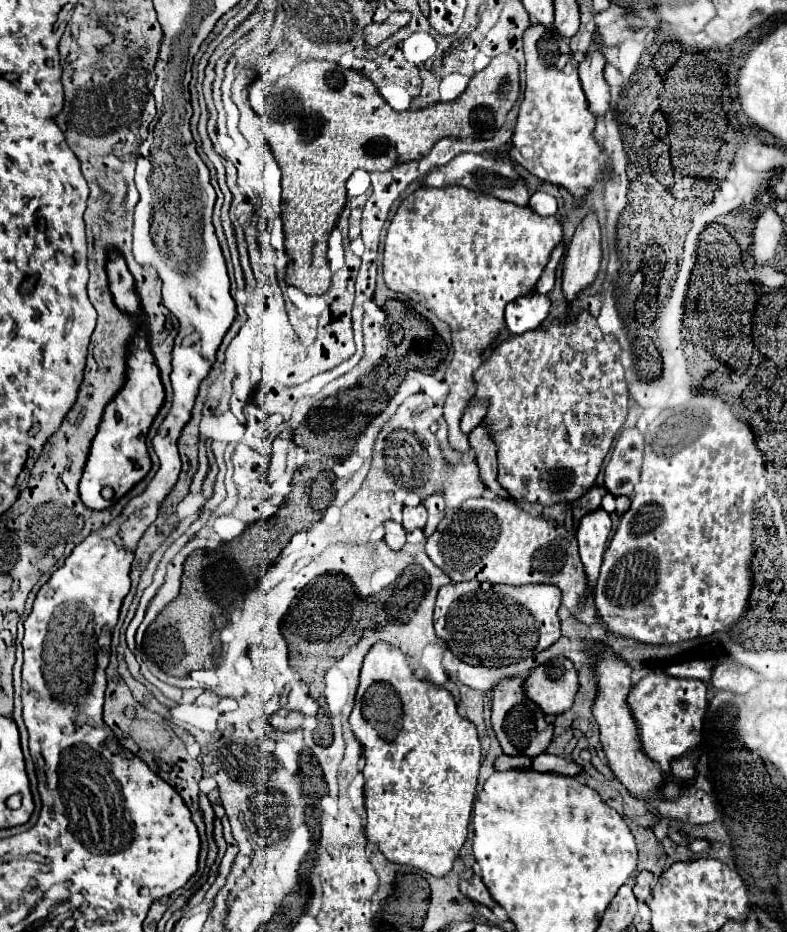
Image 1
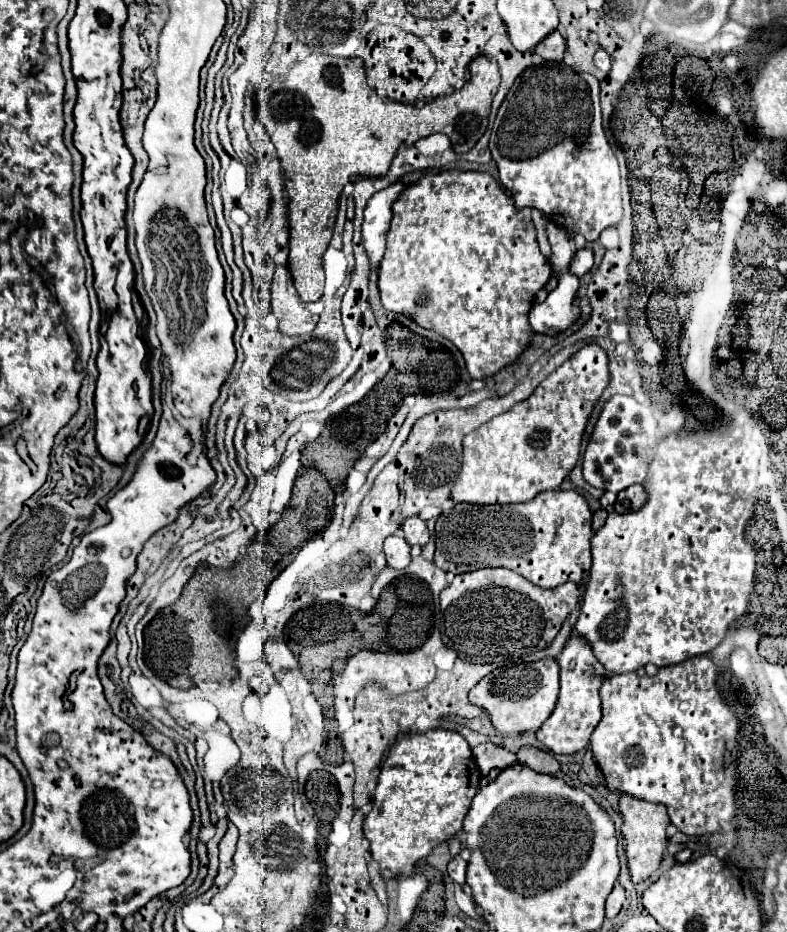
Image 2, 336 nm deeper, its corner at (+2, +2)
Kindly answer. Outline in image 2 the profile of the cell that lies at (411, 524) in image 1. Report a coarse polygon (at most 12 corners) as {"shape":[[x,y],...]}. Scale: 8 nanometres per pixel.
{"shape":[[420,517],[406,519],[404,539],[410,545],[428,543],[428,527]]}

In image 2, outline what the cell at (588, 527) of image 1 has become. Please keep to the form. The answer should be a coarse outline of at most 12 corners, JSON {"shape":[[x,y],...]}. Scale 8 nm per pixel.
{"shape":[[584,639],[560,659],[556,709],[536,731],[554,755],[588,747],[606,669]]}

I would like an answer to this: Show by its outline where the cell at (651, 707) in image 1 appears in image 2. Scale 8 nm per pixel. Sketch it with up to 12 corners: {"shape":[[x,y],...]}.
{"shape":[[698,655],[602,681],[606,789],[686,835],[736,815],[739,726]]}

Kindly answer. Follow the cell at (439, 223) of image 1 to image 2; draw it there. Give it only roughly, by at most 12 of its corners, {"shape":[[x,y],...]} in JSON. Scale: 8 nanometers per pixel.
{"shape":[[480,171],[392,205],[382,305],[472,379],[518,361],[552,277],[530,209]]}

